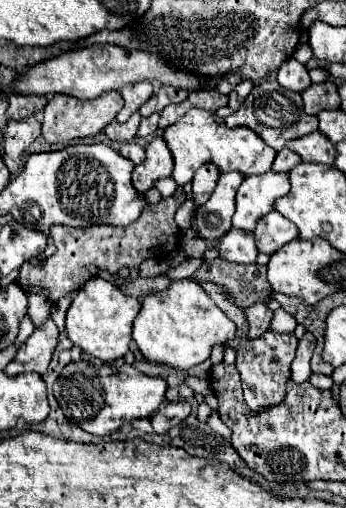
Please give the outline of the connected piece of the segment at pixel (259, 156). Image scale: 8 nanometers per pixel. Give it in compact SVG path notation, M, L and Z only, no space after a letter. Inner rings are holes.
M194 107L180 121L176 121L168 129L164 129L162 139L166 141L166 145L172 153L172 159L174 159L172 179L178 183L178 187L184 187L188 181L192 181L194 173L204 163L216 165L216 169L220 173L240 171L244 177L262 175L272 167L276 151L266 147L266 143L260 141L260 137L254 131L246 131L246 127L228 129L224 121L214 121L214 119L218 119L218 115L200 111L198 107Z

